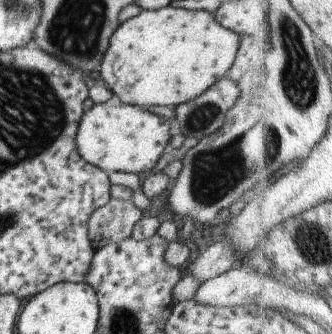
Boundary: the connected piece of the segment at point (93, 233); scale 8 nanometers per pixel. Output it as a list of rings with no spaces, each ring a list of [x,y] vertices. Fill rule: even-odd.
[[[110,199],[88,218],[88,238],[97,250],[131,237],[142,211],[132,200]]]

